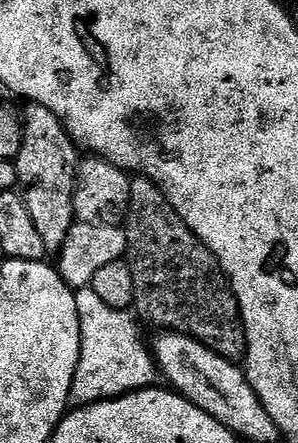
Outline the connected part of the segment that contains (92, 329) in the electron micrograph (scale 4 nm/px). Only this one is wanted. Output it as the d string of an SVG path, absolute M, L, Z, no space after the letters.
M90 287L77 289L74 297L76 314L80 318L82 345L76 374L72 378L70 404L95 404L101 400L115 400L117 396L127 396L129 392L138 392L142 388L155 387L160 380L160 371L151 345L146 340L142 341L139 321L129 311L112 310L112 306L106 305Z

